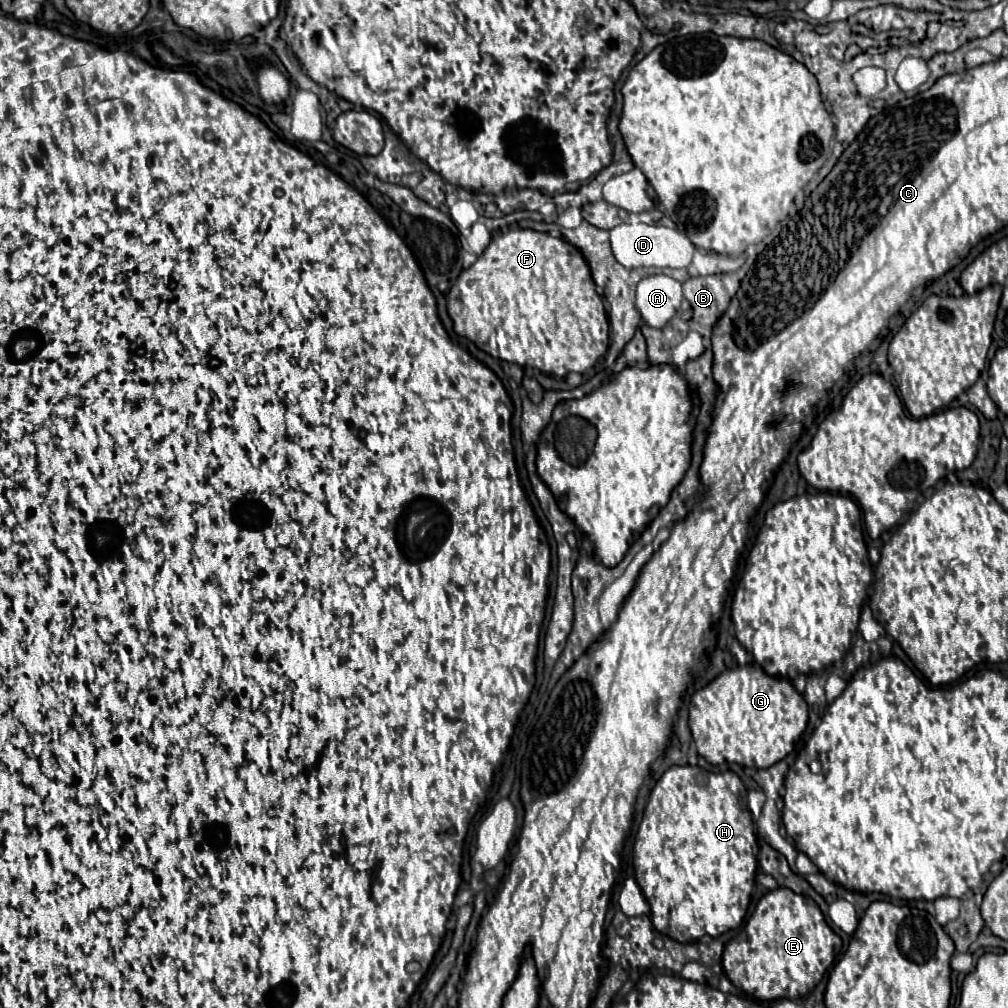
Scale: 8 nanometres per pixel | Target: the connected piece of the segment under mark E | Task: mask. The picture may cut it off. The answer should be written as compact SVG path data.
M779 887L761 897L751 919L745 923L739 935L725 945L721 965L725 975L737 989L743 989L745 993L749 993L759 1001L779 1001L779 999L795 1001L799 997L809 995L815 989L815 985L823 979L825 971L833 965L835 949L839 947L841 947L839 937L825 923L825 917L815 905L815 901L805 895L793 893L791 889Z

